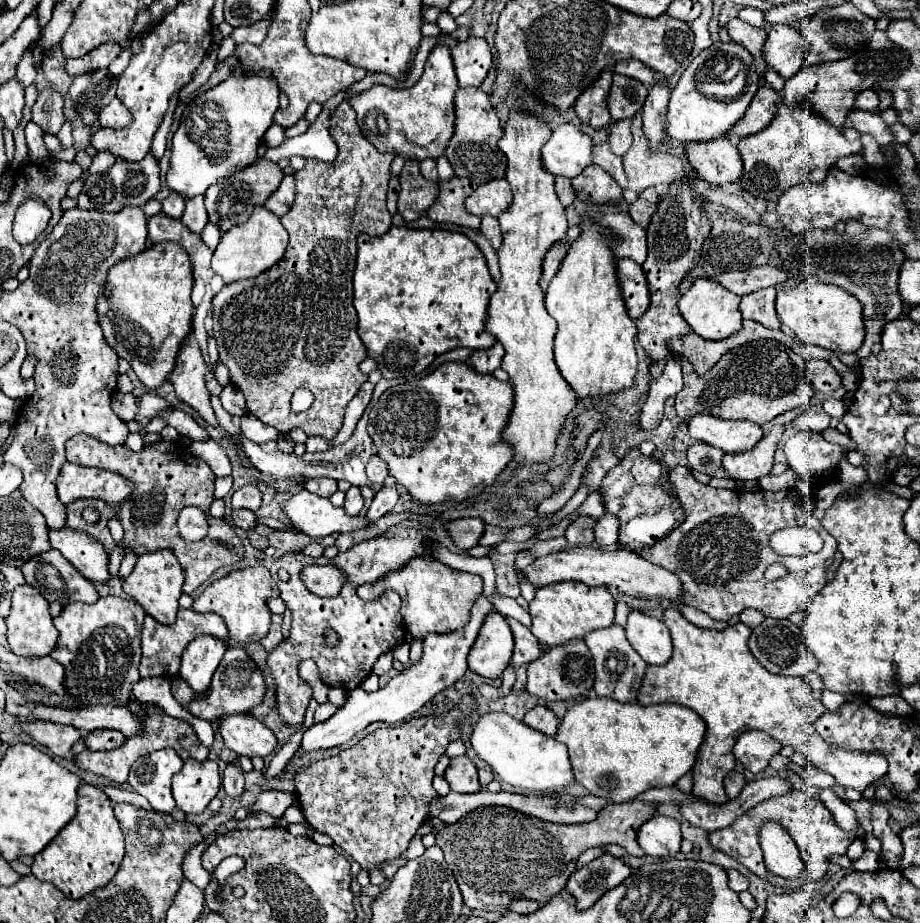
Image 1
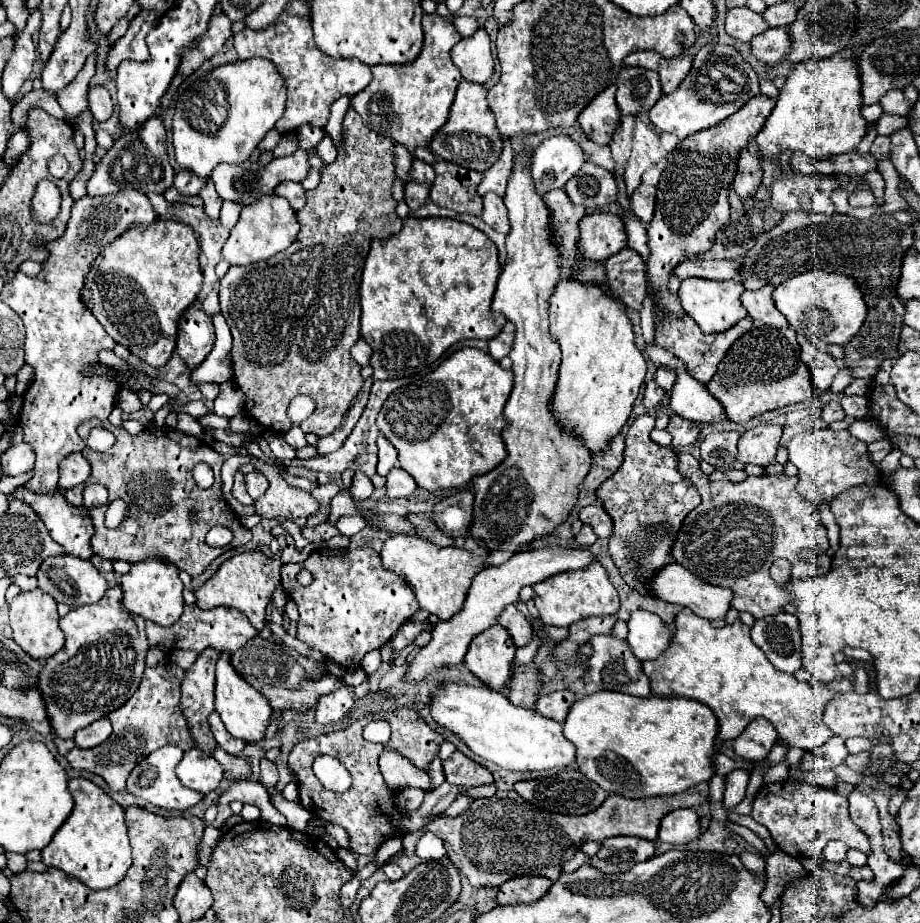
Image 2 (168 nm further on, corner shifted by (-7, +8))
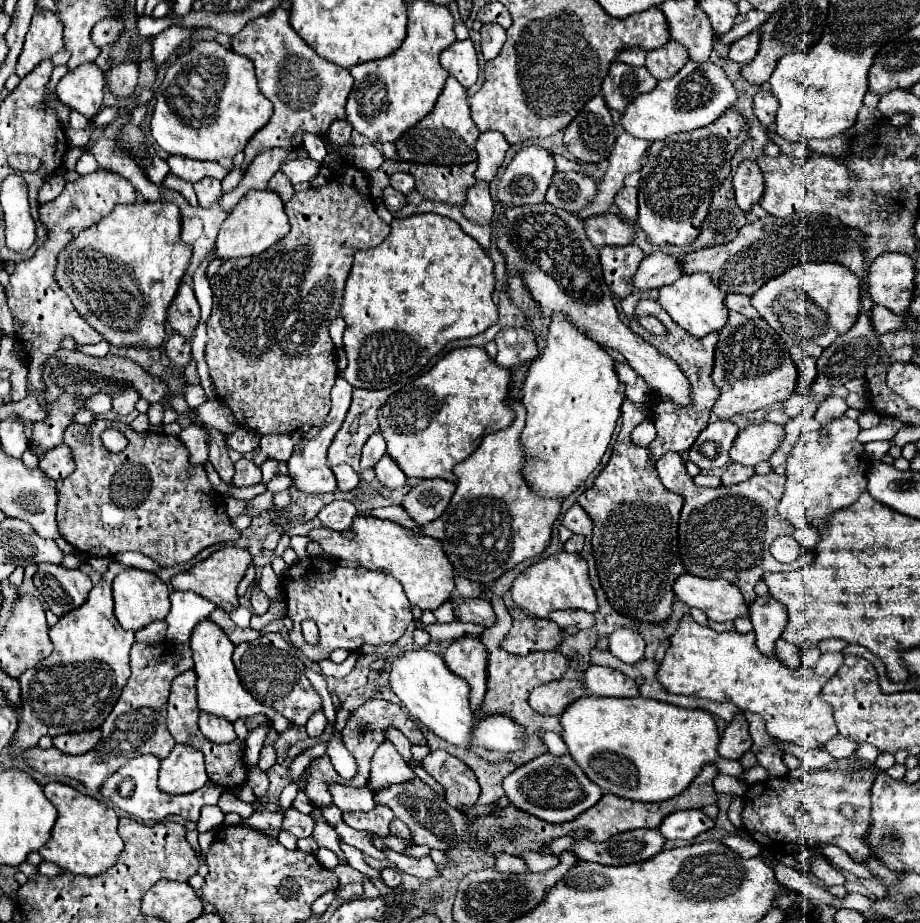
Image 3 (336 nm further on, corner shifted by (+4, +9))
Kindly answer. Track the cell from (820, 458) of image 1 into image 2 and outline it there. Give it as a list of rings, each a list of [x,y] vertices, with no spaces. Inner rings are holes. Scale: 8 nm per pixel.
[[[819,428],[801,432],[793,436],[787,450],[789,450],[789,462],[793,462],[799,470],[797,490],[805,498],[809,498],[809,502],[813,502],[815,506],[819,506],[819,502],[829,502],[849,486],[881,482],[881,472],[873,466],[871,458],[867,458],[867,444],[853,438],[847,430]]]

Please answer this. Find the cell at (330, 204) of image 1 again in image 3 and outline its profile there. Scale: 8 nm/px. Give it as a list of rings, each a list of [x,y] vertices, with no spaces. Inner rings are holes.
[[[346,165],[342,169],[342,175],[338,175],[336,179],[330,179],[326,185],[322,185],[318,189],[308,189],[304,193],[294,193],[294,197],[288,203],[284,203],[284,209],[286,209],[286,215],[290,217],[290,233],[282,241],[278,241],[274,247],[270,247],[264,253],[254,255],[254,257],[226,259],[220,265],[220,269],[216,271],[216,275],[210,279],[210,285],[212,285],[212,291],[214,291],[214,307],[212,307],[212,315],[206,323],[208,343],[204,347],[210,377],[212,377],[216,395],[224,401],[224,405],[230,407],[238,425],[254,429],[260,435],[284,435],[284,433],[294,433],[304,423],[308,423],[312,427],[324,423],[324,417],[328,415],[328,409],[330,409],[330,389],[332,389],[332,385],[338,377],[338,367],[336,367],[336,357],[334,357],[334,343],[330,339],[328,325],[338,315],[338,311],[342,309],[344,283],[348,279],[348,271],[352,267],[354,253],[360,251],[360,249],[370,249],[370,247],[380,245],[390,233],[390,225],[386,225],[374,211],[374,205],[370,201],[366,173],[356,169],[354,165]]]

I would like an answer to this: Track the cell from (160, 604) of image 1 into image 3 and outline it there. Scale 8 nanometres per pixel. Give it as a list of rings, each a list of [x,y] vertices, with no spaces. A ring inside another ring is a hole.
[[[124,569],[120,575],[116,575],[112,583],[112,593],[114,593],[114,615],[118,623],[128,631],[138,631],[154,621],[162,621],[170,611],[170,599],[168,599],[170,591],[166,583],[162,583],[150,571]]]

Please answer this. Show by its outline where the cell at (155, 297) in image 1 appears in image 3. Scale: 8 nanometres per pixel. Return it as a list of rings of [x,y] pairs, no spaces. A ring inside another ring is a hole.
[[[136,201],[136,203],[130,203],[130,205],[116,205],[112,209],[112,213],[108,213],[104,219],[100,219],[98,223],[94,223],[92,227],[80,231],[60,253],[58,253],[58,263],[56,263],[56,283],[66,291],[66,295],[70,297],[70,301],[74,303],[76,311],[90,323],[92,329],[96,329],[104,341],[116,345],[116,347],[158,347],[162,345],[164,341],[164,323],[166,323],[166,311],[178,291],[178,285],[190,265],[190,257],[192,257],[192,247],[188,243],[184,243],[180,239],[180,211],[174,203],[168,203],[168,201]]]

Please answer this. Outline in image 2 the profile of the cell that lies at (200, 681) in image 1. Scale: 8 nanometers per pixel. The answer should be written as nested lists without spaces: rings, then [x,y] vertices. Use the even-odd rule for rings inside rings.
[[[207,648],[199,654],[193,666],[185,672],[181,682],[181,710],[187,716],[191,734],[195,736],[195,744],[211,754],[215,748],[215,738],[207,724],[207,716],[213,712],[215,700],[215,664],[219,660],[219,652]]]

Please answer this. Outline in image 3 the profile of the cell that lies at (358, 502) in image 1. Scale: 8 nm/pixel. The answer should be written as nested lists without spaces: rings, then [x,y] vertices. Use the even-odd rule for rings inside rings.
[[[336,465],[336,467],[332,467],[332,471],[336,475],[340,491],[352,491],[360,483],[360,477],[356,475],[356,471],[350,465]]]

